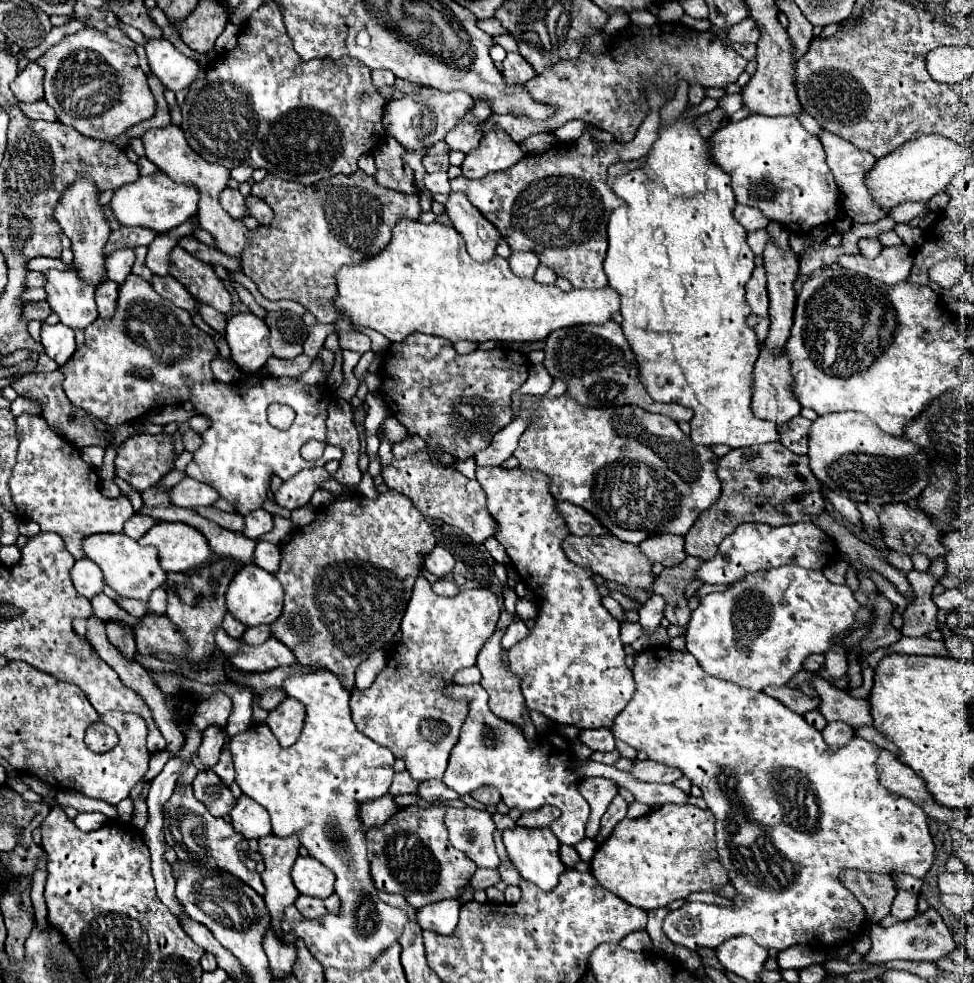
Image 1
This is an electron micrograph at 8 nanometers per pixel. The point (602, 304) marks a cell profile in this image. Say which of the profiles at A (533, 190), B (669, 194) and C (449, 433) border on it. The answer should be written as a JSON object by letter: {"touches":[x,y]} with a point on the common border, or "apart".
{"A":{"touches":[590,288]},"B":{"touches":[617,296]},"C":{"touches":[424,333]}}

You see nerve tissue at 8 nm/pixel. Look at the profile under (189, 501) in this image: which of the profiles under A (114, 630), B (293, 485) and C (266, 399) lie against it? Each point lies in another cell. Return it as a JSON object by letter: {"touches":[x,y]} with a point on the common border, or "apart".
{"A":"apart","B":"apart","C":{"touches":[204,483]}}

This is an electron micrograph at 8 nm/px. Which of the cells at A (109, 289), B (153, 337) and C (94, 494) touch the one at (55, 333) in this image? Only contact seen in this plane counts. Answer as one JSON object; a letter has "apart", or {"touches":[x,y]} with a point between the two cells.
{"A":"apart","B":{"touches":[68,358]},"C":"apart"}

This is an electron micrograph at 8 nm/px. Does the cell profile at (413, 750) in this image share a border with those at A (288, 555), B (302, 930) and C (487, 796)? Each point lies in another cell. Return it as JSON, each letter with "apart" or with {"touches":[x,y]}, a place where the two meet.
{"A":{"touches":[408,600]},"B":{"touches":[362,732]},"C":"apart"}

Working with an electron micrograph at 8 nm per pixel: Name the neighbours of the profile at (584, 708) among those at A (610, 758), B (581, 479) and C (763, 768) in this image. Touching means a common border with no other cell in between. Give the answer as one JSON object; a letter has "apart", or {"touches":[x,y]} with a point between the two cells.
{"A":"apart","B":{"touches":[547,476]},"C":{"touches":[629,699]}}

